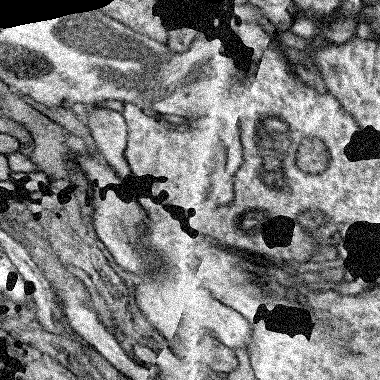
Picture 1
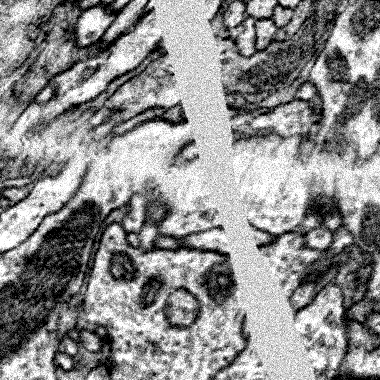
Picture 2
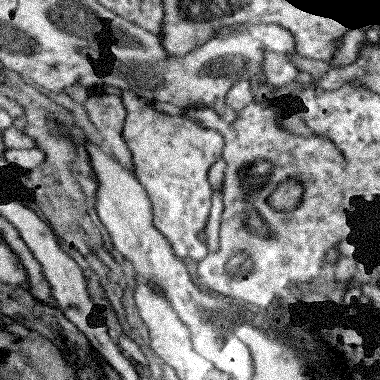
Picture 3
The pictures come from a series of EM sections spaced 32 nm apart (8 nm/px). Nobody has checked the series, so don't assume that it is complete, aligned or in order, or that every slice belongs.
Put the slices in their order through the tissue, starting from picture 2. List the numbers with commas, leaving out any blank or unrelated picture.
2, 3, 1

